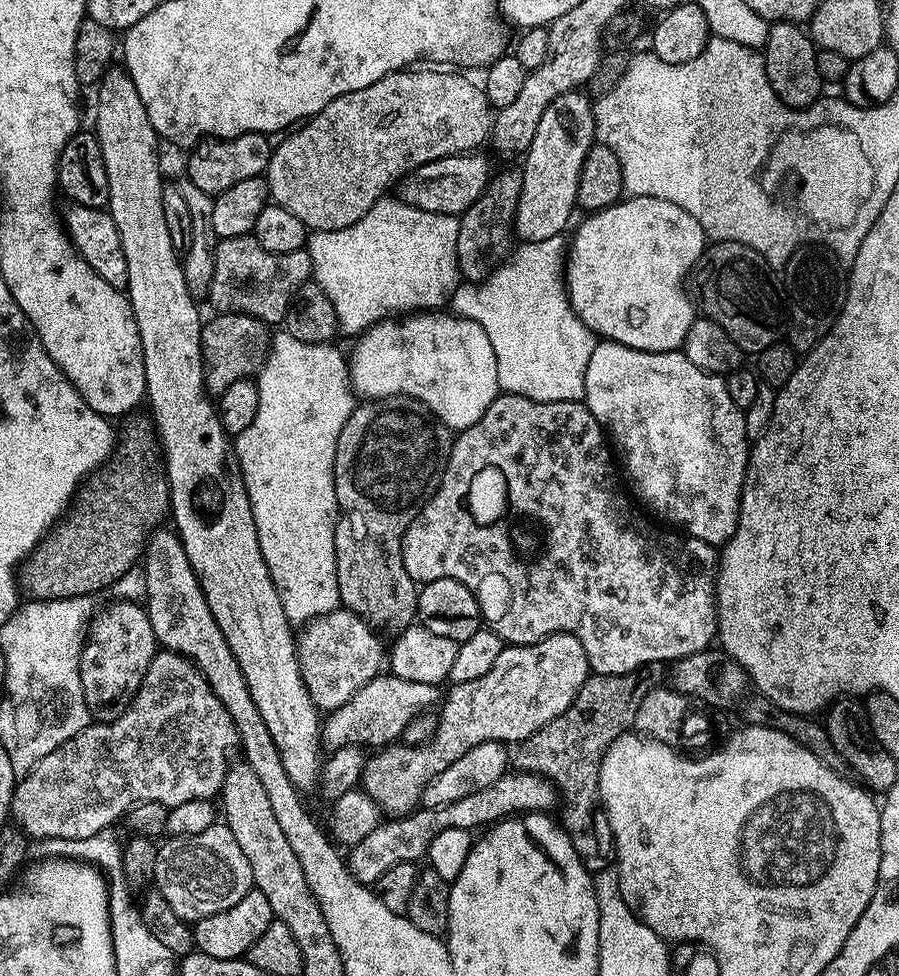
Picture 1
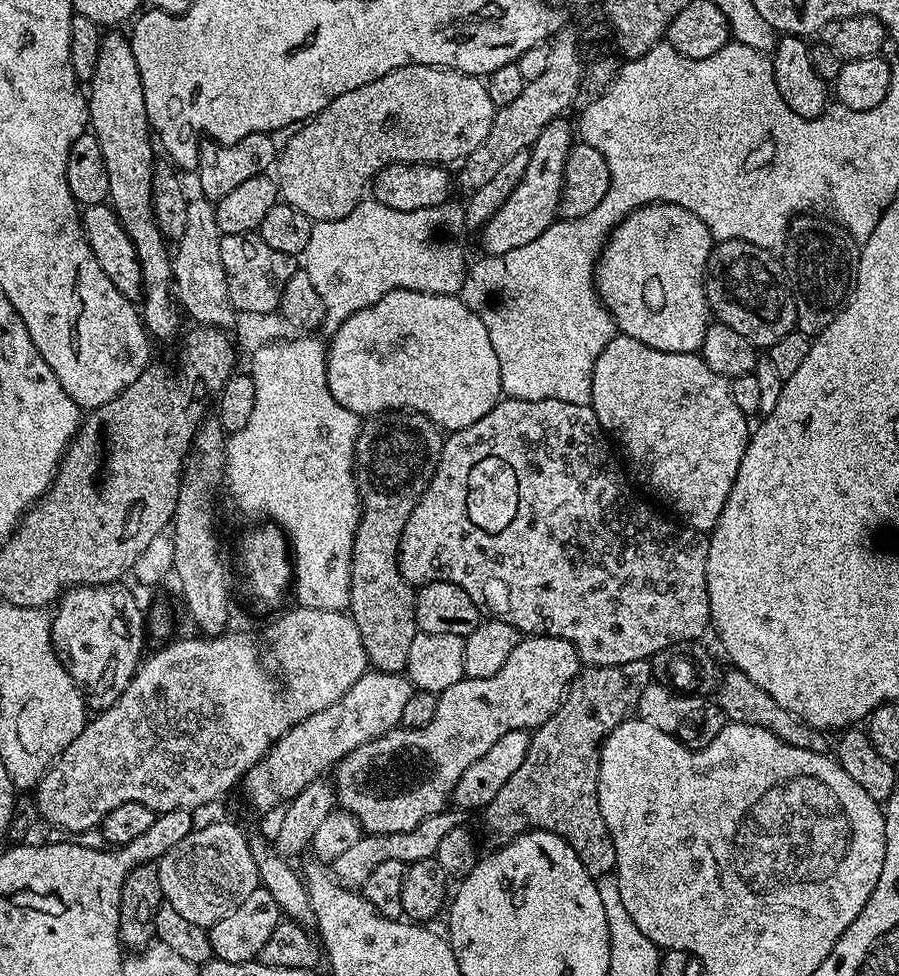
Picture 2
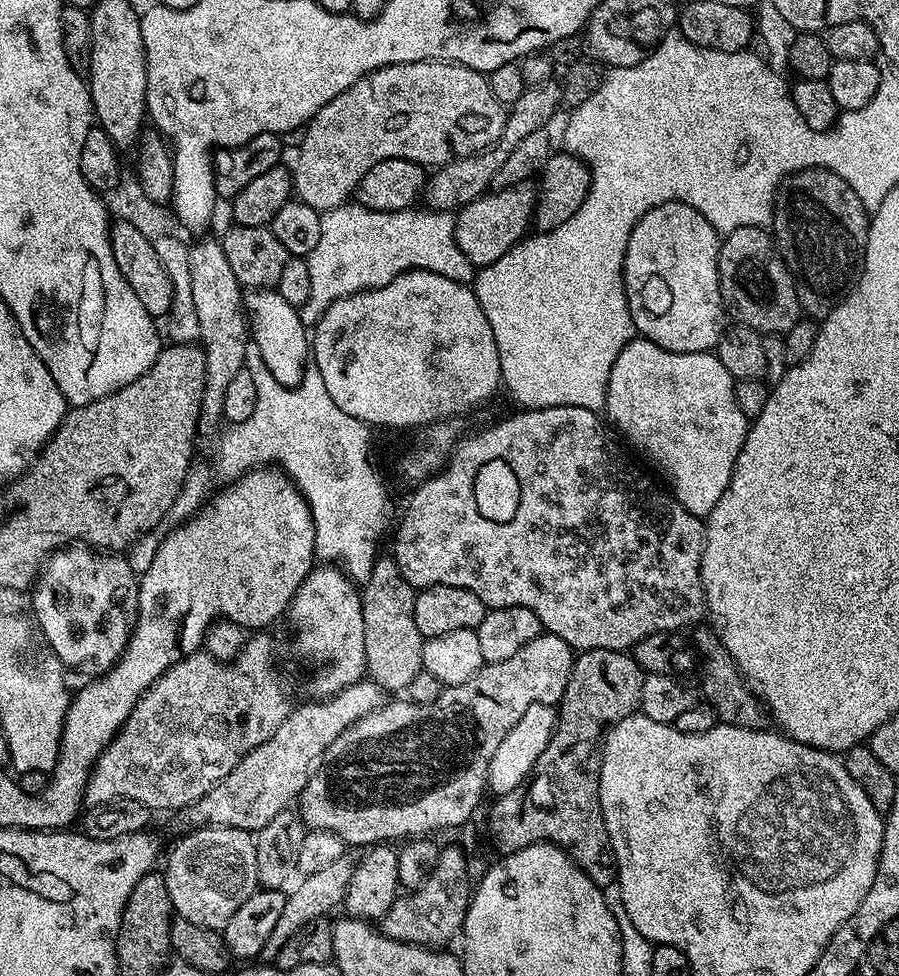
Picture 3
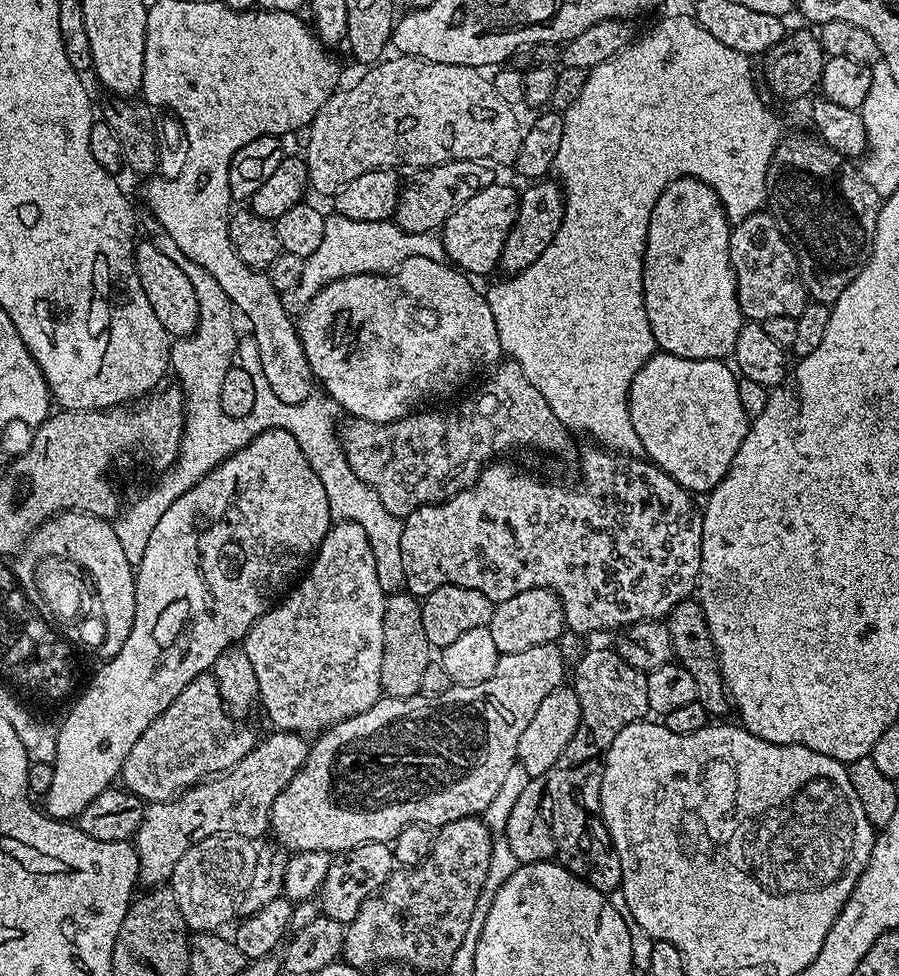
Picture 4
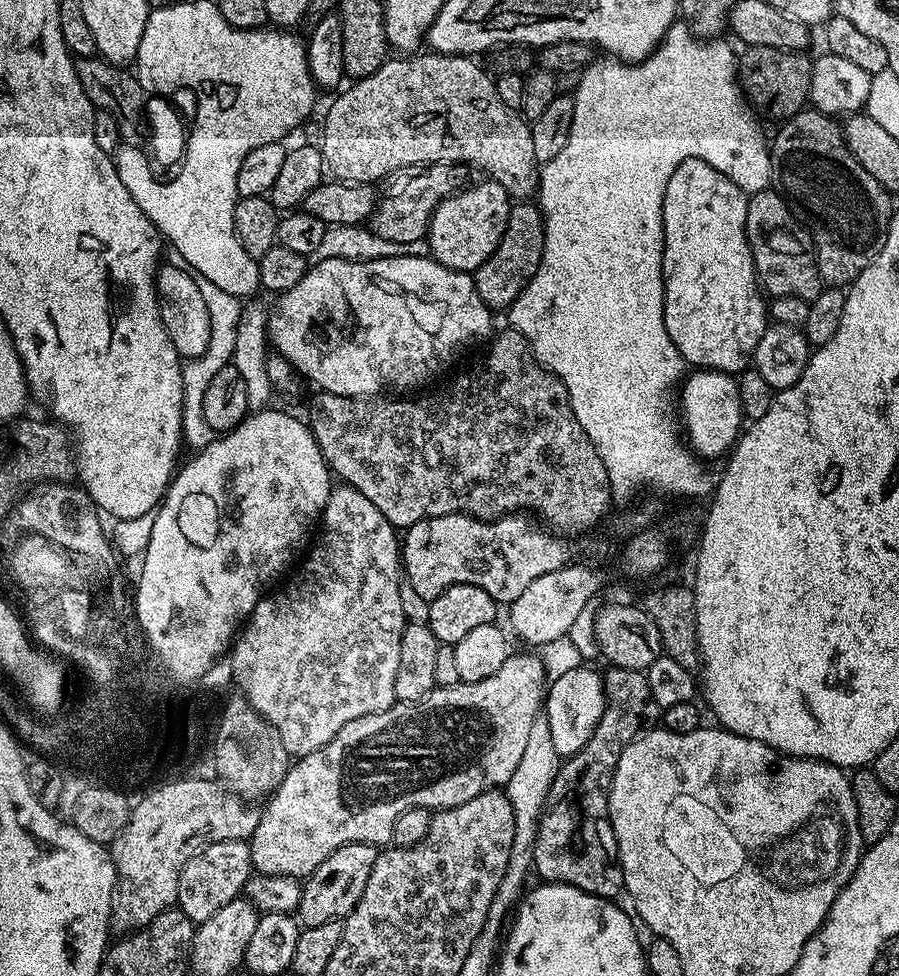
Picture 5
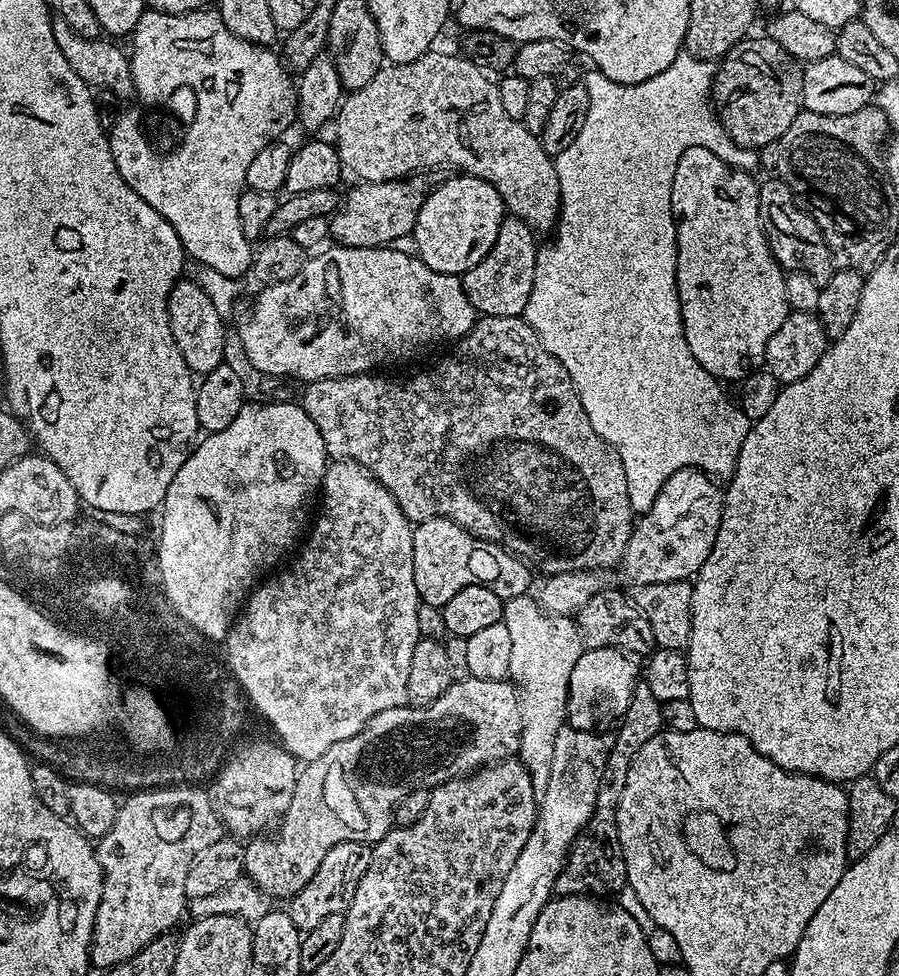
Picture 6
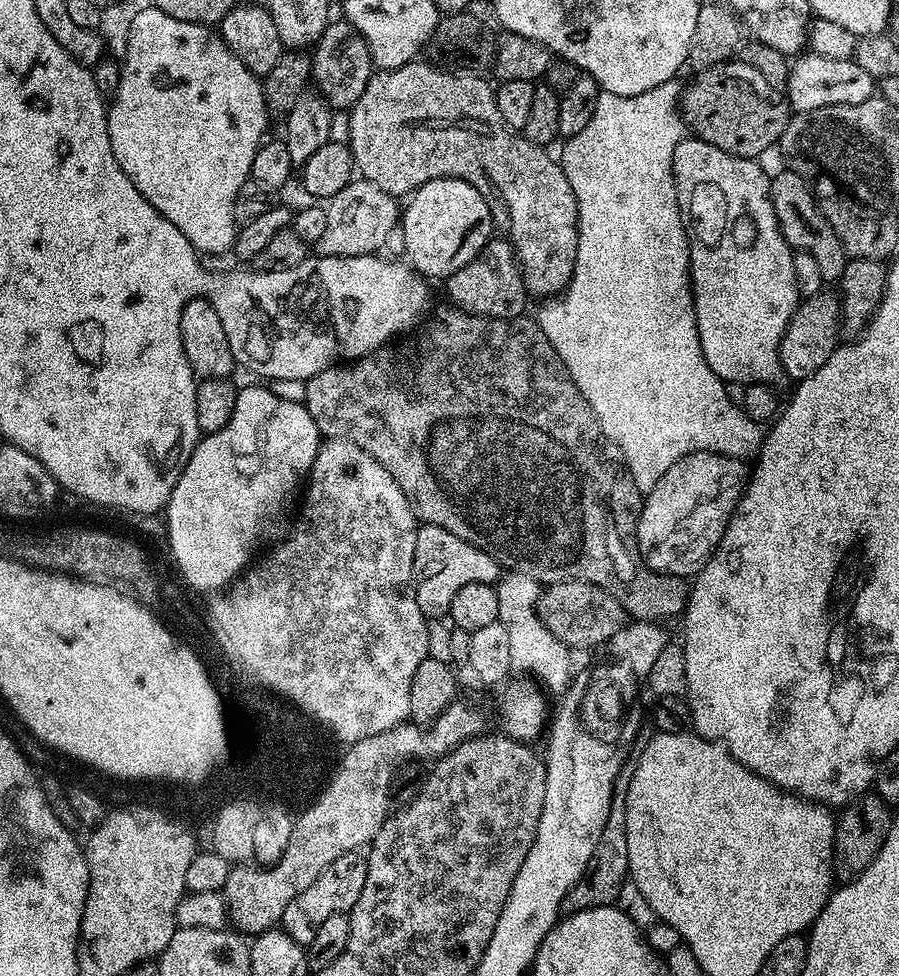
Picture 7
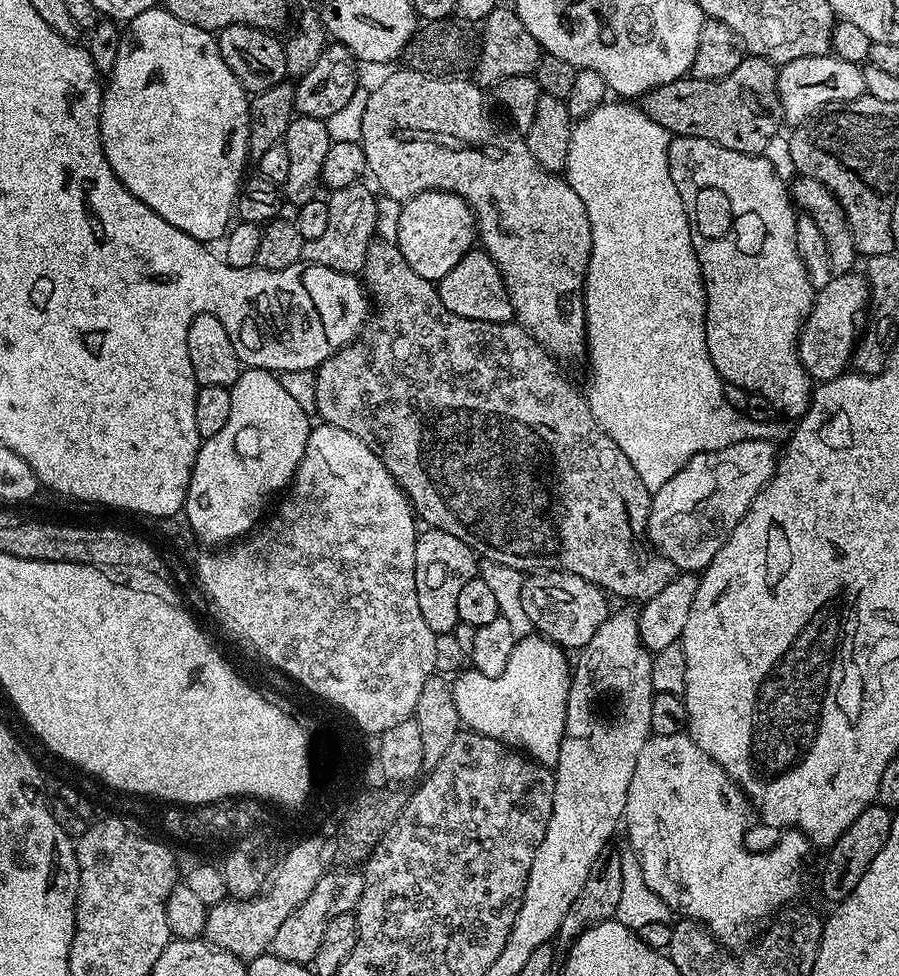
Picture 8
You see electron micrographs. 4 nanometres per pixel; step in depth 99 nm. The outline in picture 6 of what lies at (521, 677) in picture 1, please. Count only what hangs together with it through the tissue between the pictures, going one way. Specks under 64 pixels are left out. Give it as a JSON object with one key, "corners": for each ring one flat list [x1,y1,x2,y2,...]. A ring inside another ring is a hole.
{"corners":[[473,676,452,683,437,700,425,708,401,706,382,710,354,738,346,738,316,760,299,769,294,798,275,825,273,836,260,834,244,844,243,875,253,880,265,894,277,901,287,901,310,878,314,878,322,858,338,842,377,844,393,827,393,812,399,800,421,782,431,790,458,776,466,776,486,764,515,757,520,751,520,698,516,685,508,680,479,680]]}

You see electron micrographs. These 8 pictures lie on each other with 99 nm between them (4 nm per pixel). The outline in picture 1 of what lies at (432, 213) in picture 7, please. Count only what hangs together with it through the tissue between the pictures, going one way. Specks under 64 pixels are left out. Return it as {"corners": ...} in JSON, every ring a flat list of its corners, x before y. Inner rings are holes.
{"corners":[[583,91,563,92,561,96,554,98,554,102,550,102,550,106,546,106,546,114,542,114,542,122,538,122,538,130,526,150,525,156,528,157,522,168,524,185,514,213,521,241,533,244,555,240,568,223,573,223,572,211,577,211,578,208,576,195,582,166,595,140,594,104]]}

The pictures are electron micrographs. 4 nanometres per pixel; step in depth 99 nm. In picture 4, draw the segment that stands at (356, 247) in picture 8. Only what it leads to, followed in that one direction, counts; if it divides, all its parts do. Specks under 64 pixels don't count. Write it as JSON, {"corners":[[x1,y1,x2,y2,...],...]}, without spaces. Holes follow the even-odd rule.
{"corners":[[451,160,445,164,436,164,433,168,419,169,415,173,416,184,405,183,400,189,395,224,412,234,443,229,446,218,450,218,450,214,454,214,462,202,470,202,474,194,493,183,494,176,488,173,488,168,489,165,484,162]]}

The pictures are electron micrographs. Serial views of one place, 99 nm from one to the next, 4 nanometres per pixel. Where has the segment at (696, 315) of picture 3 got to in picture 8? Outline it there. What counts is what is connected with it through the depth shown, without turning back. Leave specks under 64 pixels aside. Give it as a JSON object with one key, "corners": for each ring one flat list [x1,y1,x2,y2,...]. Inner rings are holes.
{"corners":[[672,136,668,149,668,170,672,178,672,188,680,195,679,203,686,210,688,225,690,226,690,238,696,251,696,257,700,263,700,269,704,275,704,286,708,301,706,302,706,346,710,350,710,362,714,362,714,370,729,385,736,388,745,388,745,393,755,394,766,398,775,406,781,417,792,416,799,418,803,416,812,401,812,390,814,381,808,371,802,366,800,355,796,349,800,338,800,329,806,319,806,313,812,309,814,289,810,278,806,274,806,266,798,254,796,245,796,217,797,209,792,203,789,185,784,184,782,177,776,173,774,165,768,161,767,155,747,156,738,154,738,150,726,150,714,142,706,142,706,138,690,138,689,136]]}

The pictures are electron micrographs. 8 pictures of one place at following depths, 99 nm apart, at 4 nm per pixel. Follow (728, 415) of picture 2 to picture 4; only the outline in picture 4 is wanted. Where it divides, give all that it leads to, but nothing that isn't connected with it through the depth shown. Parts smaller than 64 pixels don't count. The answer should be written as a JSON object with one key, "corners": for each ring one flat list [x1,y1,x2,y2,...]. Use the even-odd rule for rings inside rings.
{"corners":[[657,351,656,355,651,356,648,361,638,370,638,374,634,374,634,378,630,382,630,390,628,391,628,413,630,414,630,422,634,426,634,432,638,434,640,446,643,455,652,463,659,466,666,474,670,474,670,478,674,482,678,482,688,492,693,494,707,494,718,486,718,482,722,482,724,475,730,470,730,462,734,462,734,454,738,454,738,446,742,446,742,438,746,438,750,417,746,414,746,410,742,410,742,402,738,399,738,386,740,380,737,373,731,367,727,368,724,360,695,360,694,358,678,358,669,352]]}

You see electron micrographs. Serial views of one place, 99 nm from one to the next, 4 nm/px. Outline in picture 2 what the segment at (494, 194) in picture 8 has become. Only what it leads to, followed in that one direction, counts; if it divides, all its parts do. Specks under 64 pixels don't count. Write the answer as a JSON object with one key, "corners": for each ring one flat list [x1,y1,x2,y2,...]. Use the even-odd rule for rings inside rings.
{"corners":[[407,64,401,68,396,68,390,74,378,78,366,86,358,86,358,90,350,90,346,94,334,98,334,102,330,102,330,106,323,108,317,116,312,117,311,120,303,126,297,127,291,133,293,136,289,138,288,145,285,148,283,145,278,156,278,169,280,168,280,176,278,175,279,195,282,197,283,203,294,206,294,210,302,210,302,214,306,214,314,222,346,218,346,214,350,214,350,210,354,210,354,206,358,206,361,200,365,199,366,189,371,185,372,177,387,164,439,164,448,166,451,165,451,160,463,161,474,150,478,150,478,146,482,146,482,142,490,134,492,120,496,117,496,109,490,102,488,85,481,77,459,72,456,68,437,68,430,64]]}

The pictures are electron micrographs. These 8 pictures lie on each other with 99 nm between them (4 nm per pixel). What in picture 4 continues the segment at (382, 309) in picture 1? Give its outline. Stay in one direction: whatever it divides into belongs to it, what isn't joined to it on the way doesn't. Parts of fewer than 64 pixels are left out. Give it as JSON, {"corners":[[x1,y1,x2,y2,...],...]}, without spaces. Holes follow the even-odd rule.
{"corners":[[328,214,324,217,322,243,318,245,318,250,314,250,314,254,304,257,302,282,293,292,280,293,280,301,285,310,299,314,330,282,354,274,395,272,402,262,406,262,406,258,415,256,431,260,444,260,443,239,436,232,412,234,399,228,392,220,354,222,354,218]]}

